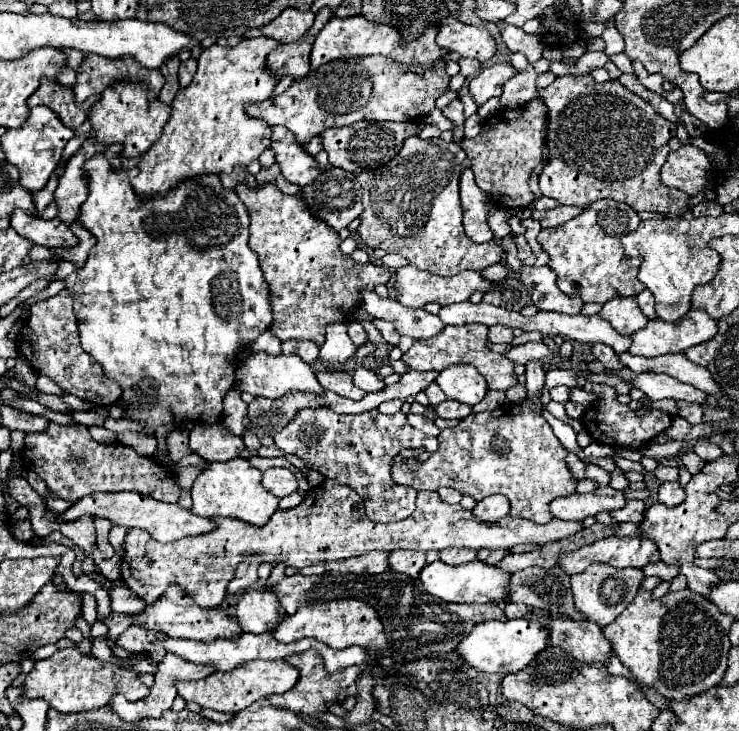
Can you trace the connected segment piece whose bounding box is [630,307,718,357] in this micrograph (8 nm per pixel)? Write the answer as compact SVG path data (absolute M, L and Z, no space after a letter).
M692 307L690 313L682 319L678 319L676 323L668 323L668 321L662 321L662 319L652 319L644 329L640 329L632 335L630 353L632 355L644 355L644 357L680 353L680 351L686 351L692 345L706 343L708 339L712 339L716 335L716 331L718 331L718 321L708 317L706 311L700 311L698 307Z

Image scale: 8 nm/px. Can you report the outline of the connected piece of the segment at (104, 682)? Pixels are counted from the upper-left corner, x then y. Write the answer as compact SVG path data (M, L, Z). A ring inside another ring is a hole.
M78 647L60 649L48 659L36 661L34 669L24 681L28 699L44 699L50 707L60 713L78 713L100 709L110 703L114 693L122 693L128 701L140 701L148 695L148 687L138 679L138 673L132 669L120 669L112 663L104 663L90 653L82 653Z

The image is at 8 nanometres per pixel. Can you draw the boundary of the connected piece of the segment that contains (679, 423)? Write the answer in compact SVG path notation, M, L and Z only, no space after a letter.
M674 417L672 425L664 431L672 441L686 441L688 433L690 433L690 423L684 421L682 417Z

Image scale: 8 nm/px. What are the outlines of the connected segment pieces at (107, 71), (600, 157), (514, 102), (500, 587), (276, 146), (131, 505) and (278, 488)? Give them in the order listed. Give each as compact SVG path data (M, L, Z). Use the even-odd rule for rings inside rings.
M86 53L84 61L78 69L76 83L72 85L72 91L76 95L76 101L86 101L90 95L100 95L108 85L114 85L116 81L142 81L150 85L150 99L156 97L164 85L162 73L156 69L146 69L136 63L132 57L124 59L108 59L100 55Z
M562 75L544 89L538 89L538 97L548 103L548 163L538 175L540 191L546 197L556 199L560 205L588 207L598 199L616 199L628 203L634 211L652 211L664 215L684 215L688 211L690 195L680 189L666 187L660 181L660 167L670 153L668 141L676 135L676 125L664 119L654 107L640 95L628 91L618 79L596 83L590 75Z
M538 59L536 63L528 63L528 67L520 73L516 73L506 85L504 85L504 93L500 97L500 103L504 109L516 109L522 107L524 103L532 101L536 97L534 91L530 91L530 85L534 85L534 75L542 73L550 69L550 61L548 59Z
M442 561L430 563L422 569L420 573L420 581L424 585L424 589L442 599L442 601L450 601L450 603L508 603L508 589L510 589L510 577L512 573L502 571L498 565L488 565L482 561L474 561L470 565L446 565Z
M272 127L270 149L276 153L276 163L290 183L306 187L322 173L318 161L296 143L296 137L286 127Z
M120 491L120 493L92 493L86 495L84 499L80 499L78 503L74 503L68 511L64 511L60 515L60 521L74 521L82 515L90 515L90 517L102 517L102 519L110 519L116 525L126 525L126 527L138 527L138 529L146 529L156 541L160 543L170 543L170 541L178 541L182 537L190 537L190 535L202 535L208 533L216 527L216 523L212 519L202 519L198 515L194 515L190 509L182 509L180 505L170 505L170 503L162 503L156 501L152 497L144 497L136 491Z
M268 469L264 473L262 485L280 499L298 491L298 479L290 469Z

